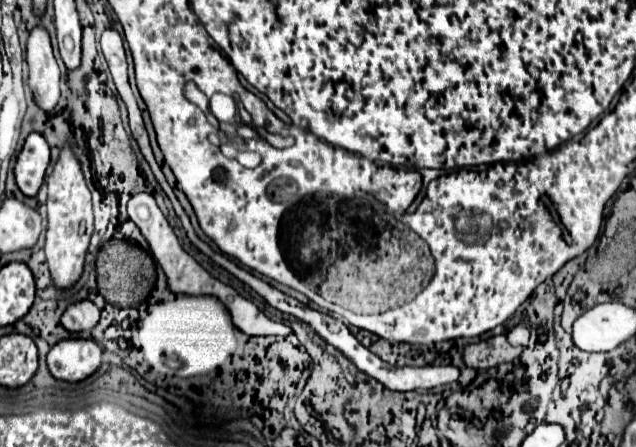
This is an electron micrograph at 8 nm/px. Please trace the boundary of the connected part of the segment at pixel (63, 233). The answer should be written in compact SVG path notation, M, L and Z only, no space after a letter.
M69 142L63 144L59 160L47 179L48 196L46 200L47 216L47 242L45 242L45 256L51 270L53 284L57 288L69 288L73 282L79 280L83 272L85 252L93 234L93 204L91 192L85 184L85 176L77 156L73 154Z

